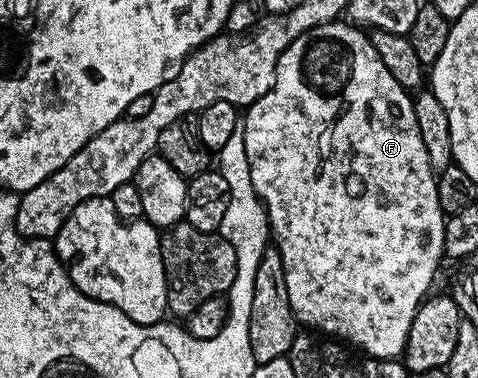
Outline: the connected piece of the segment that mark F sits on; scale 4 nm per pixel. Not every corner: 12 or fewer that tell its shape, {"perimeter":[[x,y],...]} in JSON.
{"perimeter":[[348,21],[242,115],[297,324],[403,356],[445,258],[413,100]]}

